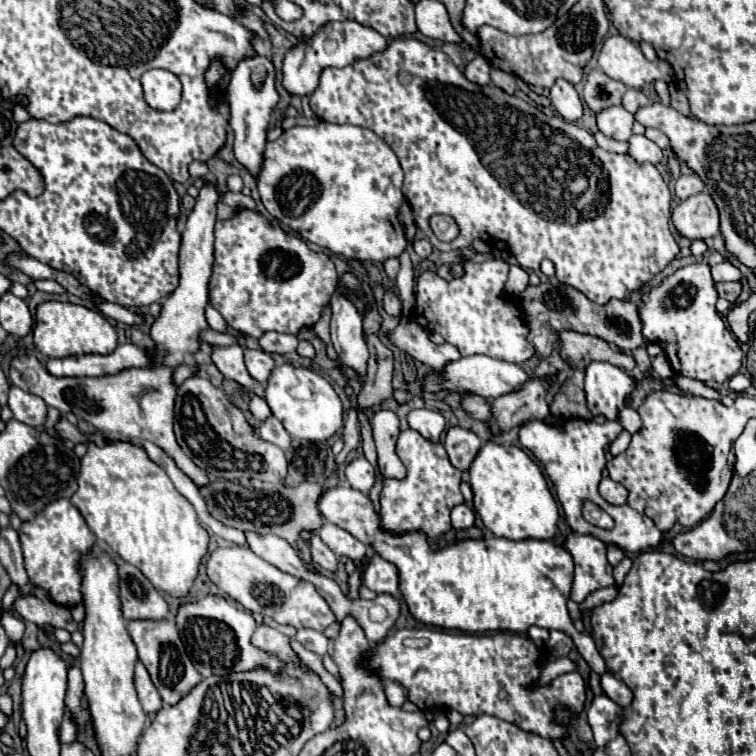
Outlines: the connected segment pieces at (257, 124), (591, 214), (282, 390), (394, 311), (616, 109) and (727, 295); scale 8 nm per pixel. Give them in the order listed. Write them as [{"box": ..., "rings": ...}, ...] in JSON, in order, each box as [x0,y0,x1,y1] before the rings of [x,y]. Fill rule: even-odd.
[{"box":[228,57,278,179],"rings":[[[266,57],[242,59],[232,71],[228,85],[228,103],[230,103],[230,127],[234,129],[234,155],[240,165],[256,179],[262,171],[262,153],[266,149],[266,127],[270,113],[278,103],[278,93],[274,87],[274,65]]]},{"box":[310,37,680,303],"rings":[[[414,37],[394,39],[394,41],[388,43],[388,47],[384,51],[374,53],[374,55],[366,57],[366,59],[358,59],[358,61],[342,67],[342,69],[336,69],[336,67],[322,69],[320,85],[310,95],[310,107],[312,107],[314,115],[320,121],[362,125],[362,127],[374,131],[378,137],[382,137],[388,143],[388,147],[398,155],[400,165],[404,169],[404,197],[408,199],[408,203],[412,207],[414,221],[426,233],[430,243],[440,251],[464,249],[464,247],[472,245],[472,239],[482,239],[492,249],[498,249],[498,251],[510,249],[512,255],[516,257],[516,261],[522,265],[522,269],[538,271],[540,261],[542,259],[550,259],[554,263],[556,277],[558,277],[560,283],[566,283],[566,285],[578,289],[590,301],[596,301],[596,303],[606,303],[612,297],[628,299],[628,295],[632,291],[640,291],[680,251],[676,239],[670,233],[670,225],[668,225],[670,223],[672,195],[670,195],[670,189],[668,189],[666,181],[662,179],[662,175],[658,173],[658,169],[652,163],[638,163],[630,155],[618,155],[618,153],[602,151],[596,145],[596,141],[594,141],[590,131],[586,131],[586,129],[582,129],[582,127],[578,127],[574,123],[570,125],[568,121],[564,121],[560,117],[548,117],[542,111],[538,111],[536,105],[516,97],[516,95],[508,95],[502,89],[498,89],[496,85],[474,85],[472,81],[466,81],[464,73],[458,71],[458,67],[450,61],[450,57],[446,53],[432,49],[432,47],[424,45],[422,41],[418,41]],[[438,213],[440,215],[450,215],[458,223],[460,235],[450,243],[444,243],[444,241],[436,239],[436,235],[430,229],[430,217],[438,215]]]},{"box":[266,363,342,441],"rings":[[[284,363],[272,371],[266,387],[266,403],[284,429],[298,439],[326,441],[342,427],[342,403],[332,385],[318,373]]]},{"box":[384,293,402,315],"rings":[[[394,293],[384,295],[384,309],[388,315],[400,315],[402,313],[402,305]]]},{"box":[596,105,634,141],"rings":[[[612,105],[610,109],[602,109],[602,113],[596,115],[596,123],[606,137],[628,141],[632,135],[634,115],[628,113],[622,105]]]},{"box":[714,283,742,303],"rings":[[[716,283],[714,287],[718,291],[718,297],[728,299],[730,303],[736,303],[736,297],[740,295],[740,289],[742,289],[740,283]]]}]

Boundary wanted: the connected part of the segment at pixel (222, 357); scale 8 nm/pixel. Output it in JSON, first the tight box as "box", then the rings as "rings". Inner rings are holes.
{"box":[212,345,264,397],"rings":[[[230,345],[230,347],[214,347],[212,349],[212,361],[220,369],[220,373],[226,379],[234,379],[240,383],[244,389],[248,389],[252,395],[264,397],[264,387],[254,381],[246,369],[244,363],[244,353],[240,345]]]}

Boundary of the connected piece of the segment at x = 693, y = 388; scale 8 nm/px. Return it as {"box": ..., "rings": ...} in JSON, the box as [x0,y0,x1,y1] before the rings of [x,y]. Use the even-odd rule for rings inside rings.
{"box":[672,375,720,399],"rings":[[[674,375],[672,377],[674,385],[684,391],[684,393],[692,393],[692,395],[700,395],[700,397],[708,397],[708,399],[720,399],[718,391],[712,389],[712,387],[706,387],[704,383],[696,381],[696,379],[688,379],[688,377],[682,377],[682,375]]]}

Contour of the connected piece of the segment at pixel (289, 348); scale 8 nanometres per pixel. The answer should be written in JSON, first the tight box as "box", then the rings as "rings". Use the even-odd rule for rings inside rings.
{"box":[258,333,298,355],"rings":[[[264,333],[260,339],[258,339],[260,347],[266,351],[266,353],[280,353],[280,355],[286,355],[286,353],[292,353],[296,351],[296,345],[298,345],[298,339],[294,335],[286,335],[286,333]]]}

